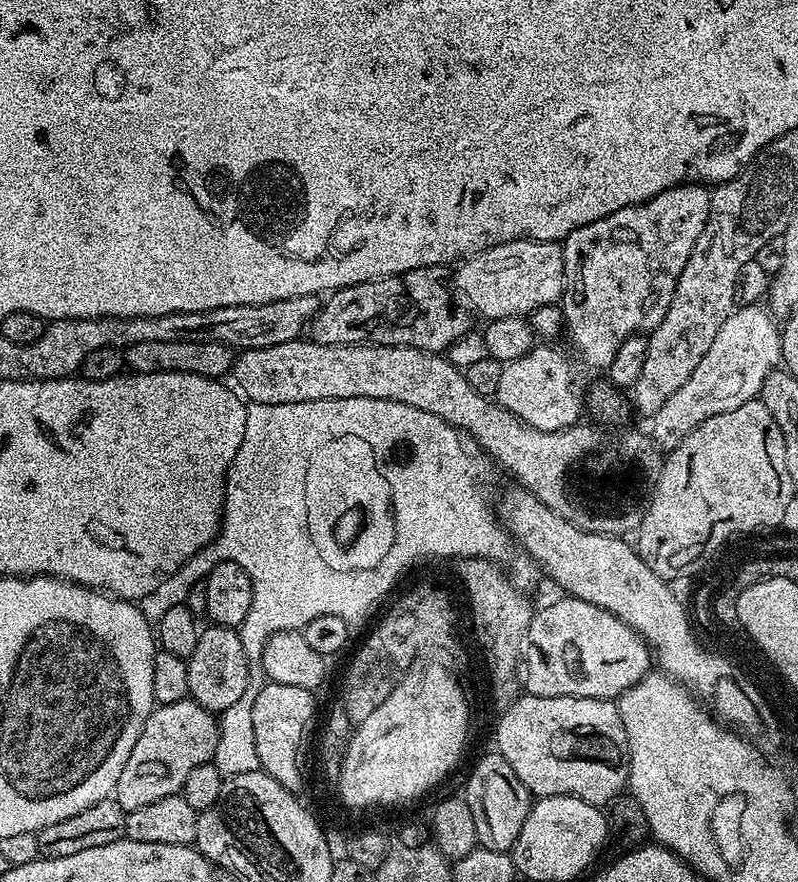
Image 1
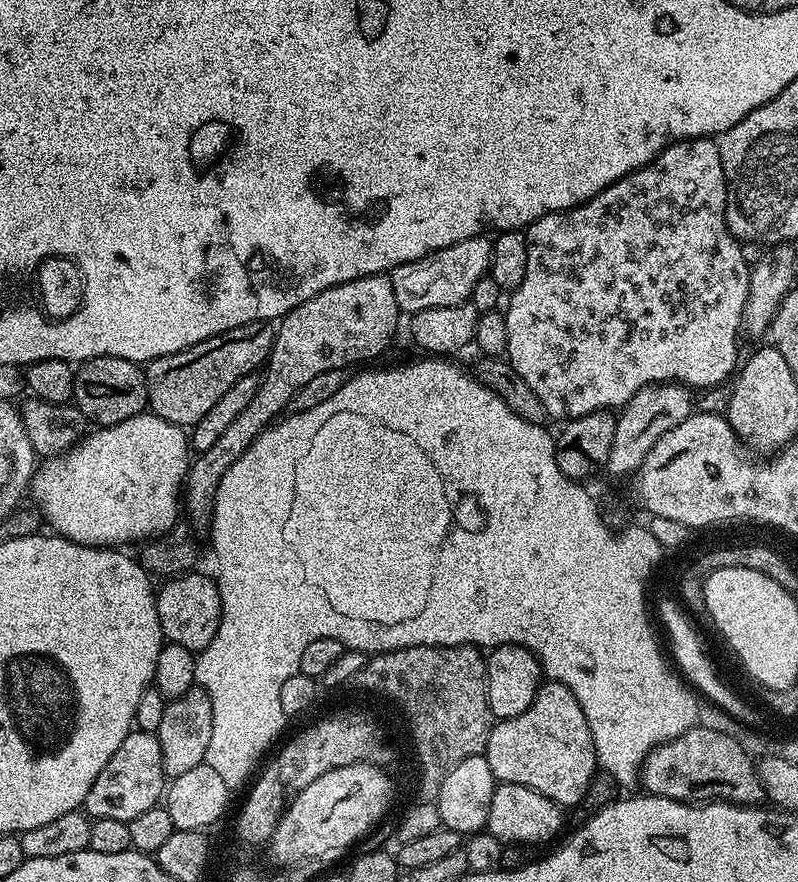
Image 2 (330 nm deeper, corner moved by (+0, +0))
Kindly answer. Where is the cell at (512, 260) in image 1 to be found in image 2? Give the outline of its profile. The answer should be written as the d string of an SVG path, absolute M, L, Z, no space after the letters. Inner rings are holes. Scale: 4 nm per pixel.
M487 235L466 238L466 242L458 242L454 246L446 246L437 252L431 252L428 256L418 258L414 262L406 262L402 266L393 268L390 279L394 286L394 298L398 302L401 313L413 314L430 310L431 308L453 307L455 304L463 304L471 297L474 286L483 276L489 275L488 267L492 261L492 240Z

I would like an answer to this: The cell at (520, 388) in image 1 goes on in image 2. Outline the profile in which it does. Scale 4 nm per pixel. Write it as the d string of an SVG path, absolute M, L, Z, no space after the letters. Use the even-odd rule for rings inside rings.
M697 138L695 140L677 140L675 144L671 144L666 150L662 150L654 157L649 164L642 166L638 170L634 170L629 176L624 176L618 182L614 182L610 186L603 188L594 198L590 198L585 204L578 204L575 208L568 208L565 212L555 212L554 214L546 214L542 218L538 218L529 224L526 229L526 278L522 278L520 285L511 293L512 296L507 297L506 311L506 334L508 335L508 351L506 360L511 364L514 371L522 378L531 390L534 390L538 398L541 399L542 406L549 417L557 416L560 422L567 422L578 418L582 414L590 414L601 410L619 410L630 402L630 398L634 398L634 394L638 394L638 390L642 390L648 384L662 384L665 382L675 382L687 386L692 390L715 389L717 386L723 385L723 380L733 375L737 371L740 356L740 332L744 328L744 311L746 310L746 302L750 294L750 265L742 258L741 241L735 236L728 233L726 226L726 190L728 183L724 177L722 170L722 158L720 157L720 146L715 139Z

